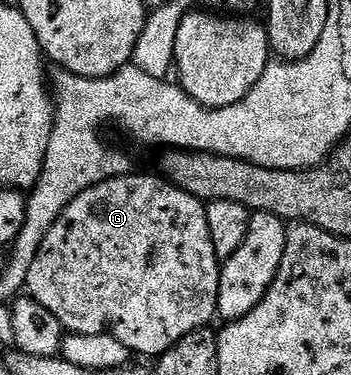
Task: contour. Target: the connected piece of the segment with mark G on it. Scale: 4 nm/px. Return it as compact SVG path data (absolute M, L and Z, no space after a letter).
M129 172L117 178L108 178L102 184L94 184L86 188L72 203L64 209L62 216L46 232L42 240L42 248L38 248L38 256L34 256L34 264L30 264L28 273L27 293L46 312L54 312L62 323L65 331L70 334L85 334L86 336L98 336L109 334L114 340L122 340L126 348L133 355L153 354L159 356L165 354L182 336L190 336L190 332L205 329L208 322L218 314L218 284L220 283L220 268L222 260L214 252L214 240L210 240L210 224L206 224L205 203L200 199L190 196L179 186L173 186L163 177L155 178L152 174L135 174Z

